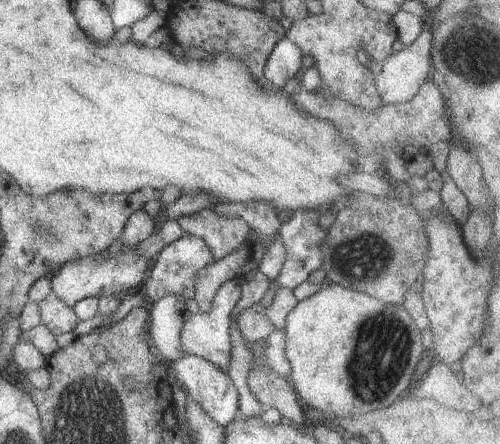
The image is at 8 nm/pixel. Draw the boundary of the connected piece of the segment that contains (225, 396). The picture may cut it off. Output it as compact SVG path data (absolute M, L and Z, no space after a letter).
M189 355L181 357L176 361L171 361L169 364L165 364L165 366L168 374L173 374L173 376L179 378L179 382L187 390L187 395L190 395L193 400L197 400L203 406L203 412L207 412L217 424L225 427L239 414L237 388L235 388L235 384L229 378L227 372L215 366L213 362L209 362L197 355Z

